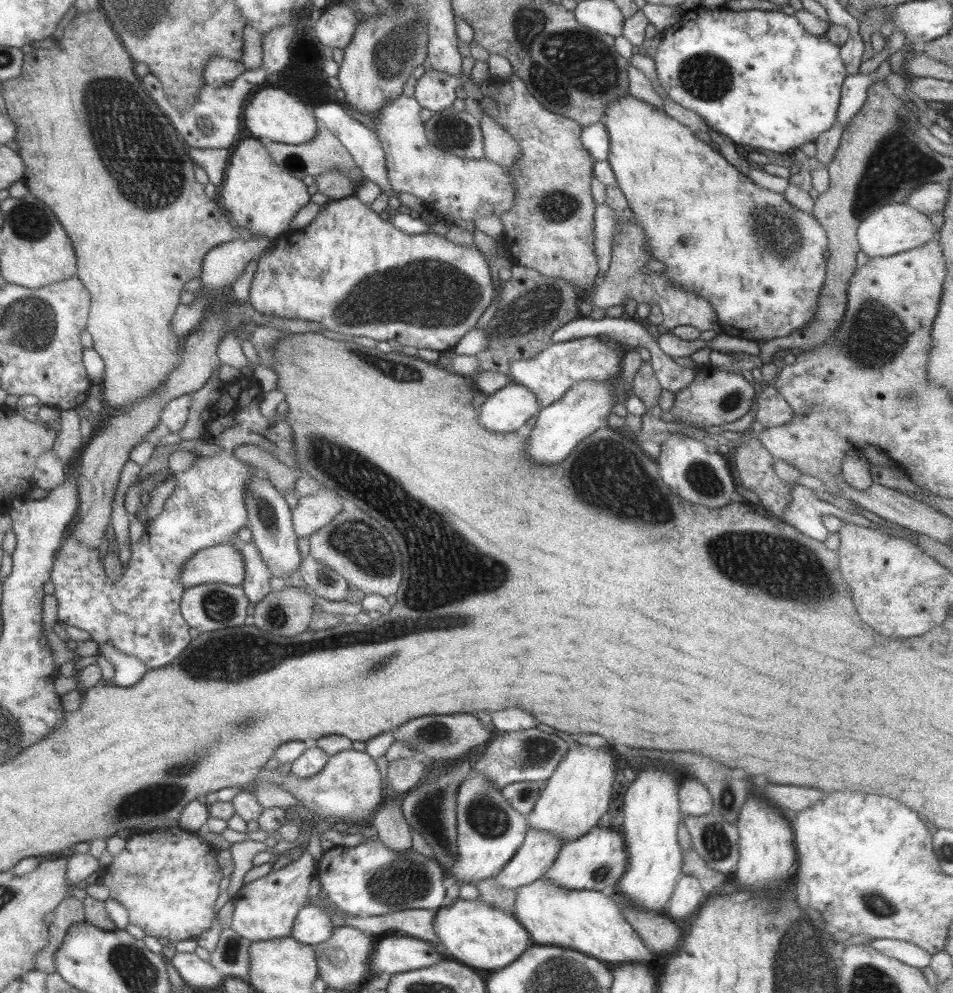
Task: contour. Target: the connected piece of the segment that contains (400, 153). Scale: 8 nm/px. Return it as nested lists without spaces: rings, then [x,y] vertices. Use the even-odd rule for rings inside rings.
[[[400,95],[374,116],[374,132],[384,149],[388,180],[393,191],[413,194],[434,208],[446,223],[473,226],[482,217],[502,217],[517,200],[515,180],[507,167],[488,160],[454,156],[430,144],[420,118],[422,108],[414,96]]]

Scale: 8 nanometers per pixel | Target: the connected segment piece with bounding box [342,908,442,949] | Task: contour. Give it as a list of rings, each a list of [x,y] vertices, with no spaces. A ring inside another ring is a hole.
[[[410,908],[390,912],[380,916],[352,916],[344,913],[345,925],[359,928],[361,931],[374,934],[384,932],[404,932],[406,936],[428,941],[436,947],[441,947],[441,940],[434,930],[435,910],[425,908]]]

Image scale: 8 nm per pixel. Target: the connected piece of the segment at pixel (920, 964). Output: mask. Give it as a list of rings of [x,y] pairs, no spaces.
[[[880,938],[880,940],[874,940],[872,946],[882,954],[897,958],[904,964],[909,964],[916,968],[926,968],[932,960],[932,955],[929,952],[926,952],[926,950],[913,942],[905,940]]]

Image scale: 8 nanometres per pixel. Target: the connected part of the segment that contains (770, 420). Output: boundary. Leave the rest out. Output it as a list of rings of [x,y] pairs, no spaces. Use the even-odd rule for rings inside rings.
[[[772,385],[766,387],[756,398],[758,410],[756,409],[755,420],[764,427],[777,427],[789,423],[793,412],[790,404]]]

